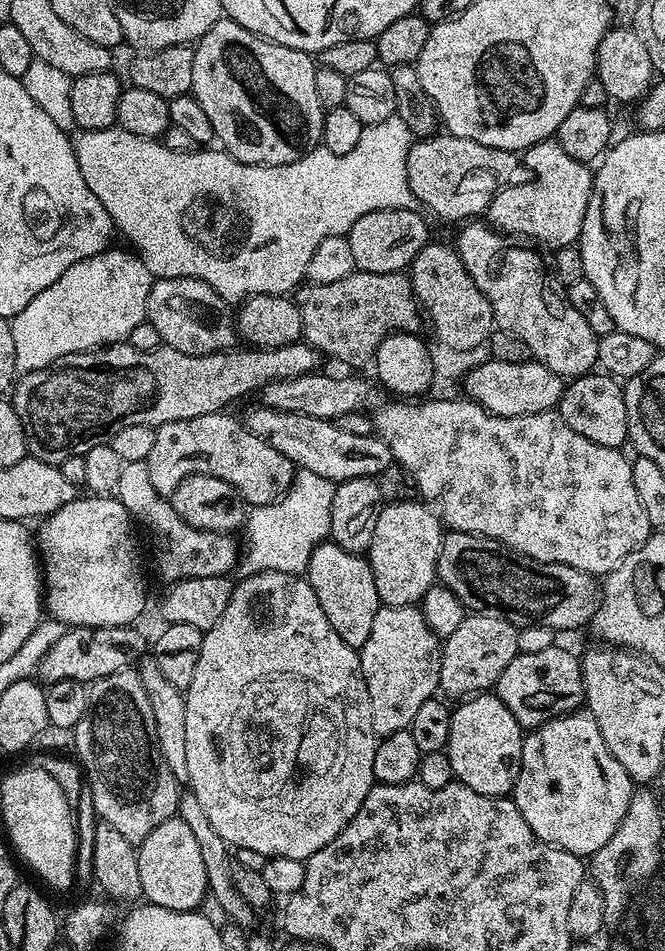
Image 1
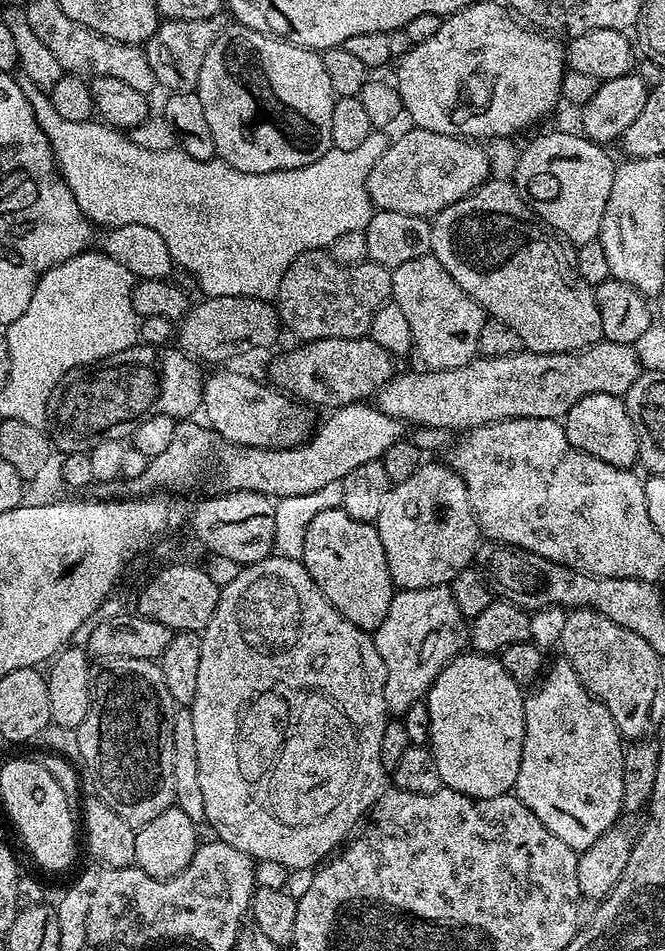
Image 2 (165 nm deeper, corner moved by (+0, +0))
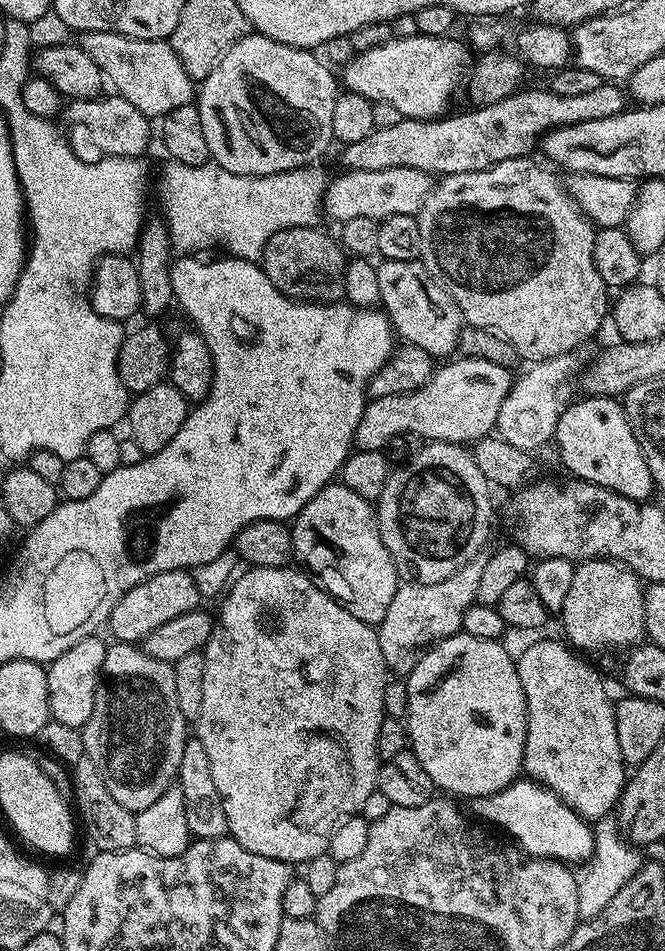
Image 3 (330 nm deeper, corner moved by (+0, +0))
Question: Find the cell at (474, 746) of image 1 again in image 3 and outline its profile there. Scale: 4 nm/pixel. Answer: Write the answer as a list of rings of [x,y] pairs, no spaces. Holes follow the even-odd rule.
[[[461,630],[456,635],[440,640],[437,644],[432,645],[420,657],[419,662],[414,666],[414,670],[409,672],[406,677],[408,693],[410,694],[410,706],[408,707],[406,717],[410,751],[416,755],[418,762],[422,762],[422,770],[426,770],[426,774],[430,774],[430,778],[436,783],[437,789],[449,797],[461,798],[460,796],[468,796],[467,798],[475,798],[500,792],[507,784],[511,784],[513,780],[521,775],[524,767],[528,707],[526,706],[526,698],[522,690],[522,682],[518,678],[518,670],[516,669],[513,653],[508,653],[502,645],[503,643],[500,640],[478,638],[477,636],[471,636],[469,632]]]

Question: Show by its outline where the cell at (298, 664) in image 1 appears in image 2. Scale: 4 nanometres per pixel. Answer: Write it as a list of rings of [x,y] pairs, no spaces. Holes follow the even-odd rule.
[[[273,554],[262,562],[241,567],[234,582],[221,587],[218,606],[204,627],[200,641],[202,659],[198,661],[198,690],[194,693],[190,711],[194,722],[194,747],[198,750],[198,783],[202,786],[207,827],[216,831],[213,832],[215,839],[234,846],[234,850],[242,850],[253,861],[280,862],[289,870],[300,867],[315,869],[349,839],[348,831],[365,819],[366,813],[386,791],[385,785],[382,786],[384,780],[386,782],[386,770],[382,766],[382,730],[386,730],[390,716],[384,697],[386,666],[382,662],[382,654],[378,654],[375,639],[354,626],[354,622],[345,618],[324,597],[300,560]]]

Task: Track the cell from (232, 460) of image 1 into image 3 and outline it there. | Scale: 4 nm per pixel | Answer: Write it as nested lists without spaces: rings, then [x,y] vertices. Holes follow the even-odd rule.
[[[452,358],[435,369],[432,378],[427,380],[418,390],[406,394],[383,396],[377,400],[369,399],[364,405],[362,422],[358,422],[355,447],[359,450],[387,449],[390,438],[394,434],[413,432],[422,437],[425,442],[443,442],[472,446],[484,436],[493,435],[498,422],[498,410],[502,410],[502,402],[506,402],[506,394],[512,389],[513,373],[507,368],[498,366],[495,362],[486,362],[482,358]]]

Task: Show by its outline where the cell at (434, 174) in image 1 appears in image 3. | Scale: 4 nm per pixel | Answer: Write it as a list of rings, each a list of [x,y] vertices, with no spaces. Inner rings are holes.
[[[394,166],[390,170],[345,171],[336,181],[324,189],[325,217],[333,216],[336,222],[350,218],[374,218],[382,221],[394,214],[416,216],[426,202],[430,191],[430,177],[427,172],[414,170],[406,166]]]

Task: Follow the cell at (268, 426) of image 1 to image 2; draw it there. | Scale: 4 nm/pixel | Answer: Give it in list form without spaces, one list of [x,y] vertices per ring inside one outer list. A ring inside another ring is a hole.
[[[212,370],[205,375],[200,406],[207,427],[229,444],[242,448],[291,448],[309,435],[307,414],[299,412],[283,391],[267,383],[259,384],[254,377],[240,372],[220,371],[224,370]]]

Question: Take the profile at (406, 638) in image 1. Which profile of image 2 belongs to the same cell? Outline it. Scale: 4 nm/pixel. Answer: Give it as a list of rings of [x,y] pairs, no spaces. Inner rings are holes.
[[[439,584],[433,588],[405,588],[397,591],[390,602],[390,610],[386,610],[382,626],[375,630],[374,639],[378,654],[382,654],[382,662],[386,666],[384,697],[388,711],[402,714],[410,710],[410,706],[421,703],[427,697],[434,678],[438,678],[440,671],[465,651],[470,640],[470,628],[454,602],[451,587]]]

